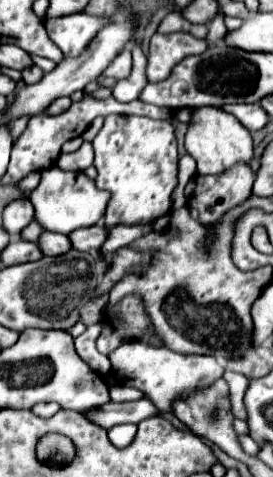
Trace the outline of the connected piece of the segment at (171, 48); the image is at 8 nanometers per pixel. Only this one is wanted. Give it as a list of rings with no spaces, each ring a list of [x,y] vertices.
[[[168,33],[168,35],[152,35],[150,39],[150,53],[148,53],[148,81],[162,81],[170,75],[170,69],[182,61],[186,55],[204,53],[206,43],[196,39],[190,33]]]

